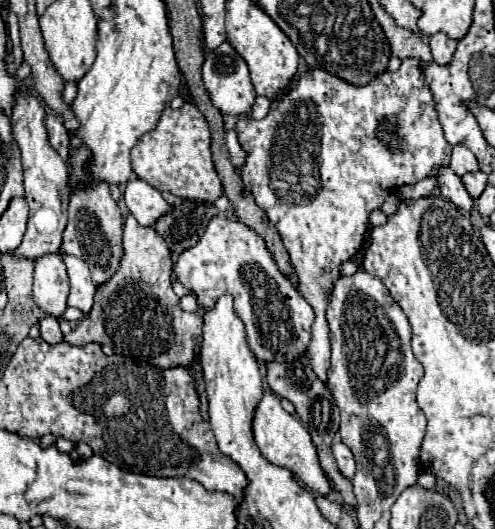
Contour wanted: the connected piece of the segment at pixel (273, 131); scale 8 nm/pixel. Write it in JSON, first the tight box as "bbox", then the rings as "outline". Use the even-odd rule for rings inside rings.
{"bbox":[235,58,451,382],"outline":[[[405,58],[401,68],[397,72],[383,72],[383,76],[377,76],[375,80],[371,80],[371,84],[367,84],[367,88],[351,88],[351,84],[343,84],[343,80],[335,80],[335,76],[331,76],[329,72],[323,70],[307,70],[305,74],[301,74],[301,78],[297,80],[297,84],[279,100],[271,102],[269,114],[263,120],[251,120],[251,118],[241,118],[235,126],[237,138],[241,142],[241,146],[247,150],[247,162],[241,168],[241,178],[243,184],[251,190],[251,194],[255,196],[259,208],[263,208],[263,212],[267,214],[267,218],[275,224],[275,228],[281,234],[281,240],[289,252],[291,258],[291,266],[295,268],[295,274],[299,278],[299,290],[303,292],[305,300],[313,306],[315,310],[315,324],[311,330],[311,346],[307,352],[307,358],[311,362],[313,372],[319,376],[319,380],[327,382],[327,368],[329,368],[329,324],[325,320],[325,308],[327,308],[327,296],[331,292],[333,282],[341,276],[341,264],[347,260],[353,260],[357,256],[357,252],[363,248],[367,230],[369,230],[369,212],[373,212],[375,208],[381,208],[385,198],[389,194],[393,194],[395,188],[405,186],[405,184],[417,184],[419,180],[427,178],[427,176],[435,176],[435,164],[449,164],[451,158],[451,144],[447,144],[445,136],[443,136],[443,128],[439,124],[439,118],[435,116],[435,108],[431,104],[431,90],[425,86],[423,80],[423,62],[419,58]],[[385,126],[393,126],[393,144],[383,142],[379,138],[381,130]]]}

